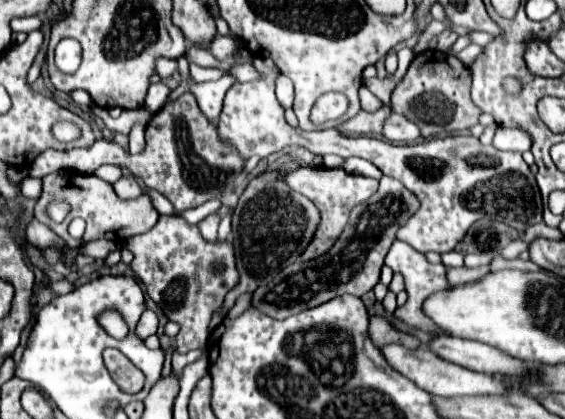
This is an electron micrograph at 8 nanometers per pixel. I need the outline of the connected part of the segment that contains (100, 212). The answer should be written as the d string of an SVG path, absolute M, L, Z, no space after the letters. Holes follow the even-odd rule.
M56 171L56 173L50 173L50 175L42 177L42 195L36 201L34 217L40 223L52 227L70 247L80 247L82 243L90 243L90 241L96 241L96 239L112 239L112 241L122 243L128 237L134 237L134 235L150 231L160 215L152 207L152 203L150 203L150 199L146 195L142 195L142 209L136 209L134 201L118 199L114 189L112 189L112 185L102 179L98 179L98 177L94 177L94 175L84 175L84 185L74 185L70 171ZM52 199L64 199L64 201L72 203L72 217L82 217L88 223L88 229L86 229L82 239L72 239L70 237L68 223L66 225L58 225L58 227L54 223L50 223L50 219L46 215L46 205Z

